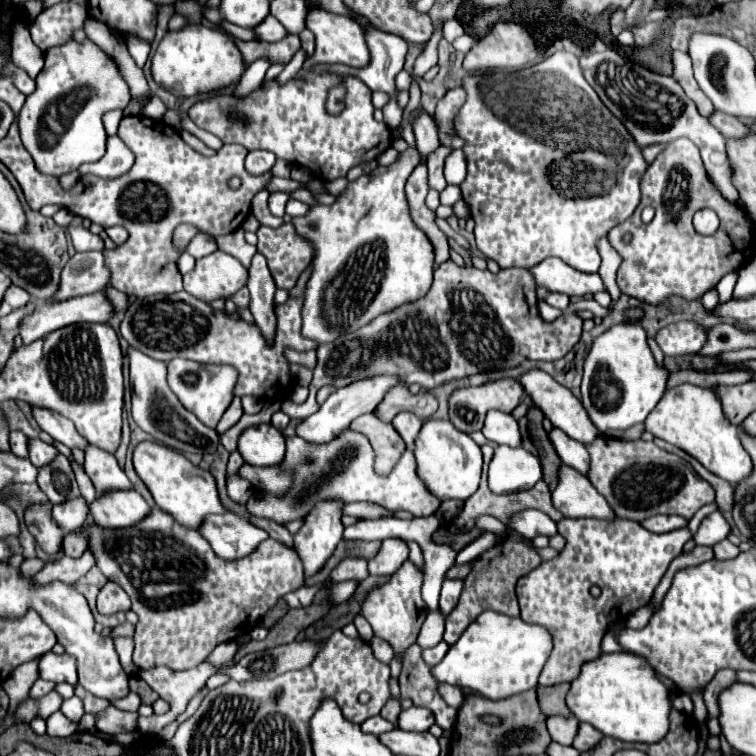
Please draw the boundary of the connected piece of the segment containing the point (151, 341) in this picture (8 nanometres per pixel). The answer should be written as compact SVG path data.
M176 292L170 296L156 294L136 300L128 306L124 320L120 322L122 338L136 350L148 354L154 360L170 362L172 358L188 358L200 364L228 364L238 370L236 396L258 396L264 400L288 400L294 380L290 376L284 348L314 350L316 342L306 340L300 334L302 328L302 298L288 298L286 304L276 306L278 330L274 346L268 346L260 328L244 320L232 320L220 310L212 310L206 302L192 298L188 292Z

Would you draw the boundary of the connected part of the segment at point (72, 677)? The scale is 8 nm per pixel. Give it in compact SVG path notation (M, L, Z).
M48 652L42 656L40 660L40 678L44 680L52 680L56 684L60 682L68 682L68 684L76 684L78 682L78 674L76 674L76 662L72 660L72 656L64 654L54 654Z

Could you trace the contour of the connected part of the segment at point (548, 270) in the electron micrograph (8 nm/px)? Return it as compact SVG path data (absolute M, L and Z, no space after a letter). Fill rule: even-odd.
M546 258L538 266L532 268L536 284L546 286L550 292L562 292L571 296L586 296L604 290L604 284L598 274L584 274L560 258Z

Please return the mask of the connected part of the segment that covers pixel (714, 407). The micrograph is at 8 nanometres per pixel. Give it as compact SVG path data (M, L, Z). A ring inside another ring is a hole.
M678 384L674 388L668 388L658 406L644 420L644 426L646 432L650 432L654 438L662 438L664 442L682 448L684 452L700 460L704 468L728 480L732 486L736 486L752 470L752 460L738 438L740 428L726 420L718 396L708 388L694 384Z

